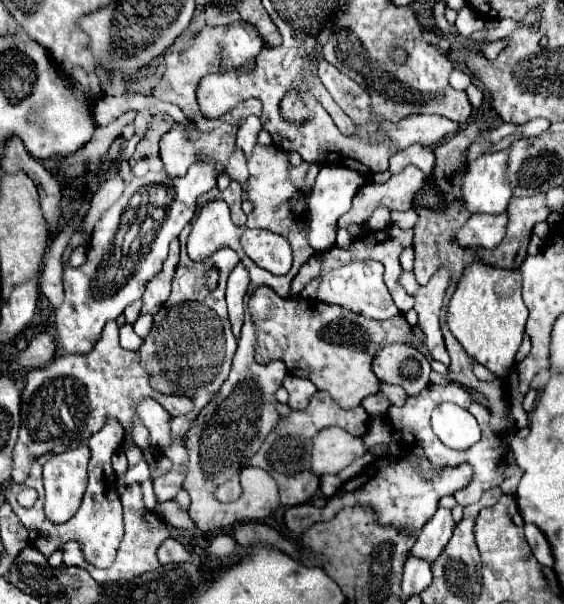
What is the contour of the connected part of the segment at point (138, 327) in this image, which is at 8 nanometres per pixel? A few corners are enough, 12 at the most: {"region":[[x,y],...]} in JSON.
{"region":[[139,315],[133,325],[139,337],[145,337],[151,329],[153,317]]}

